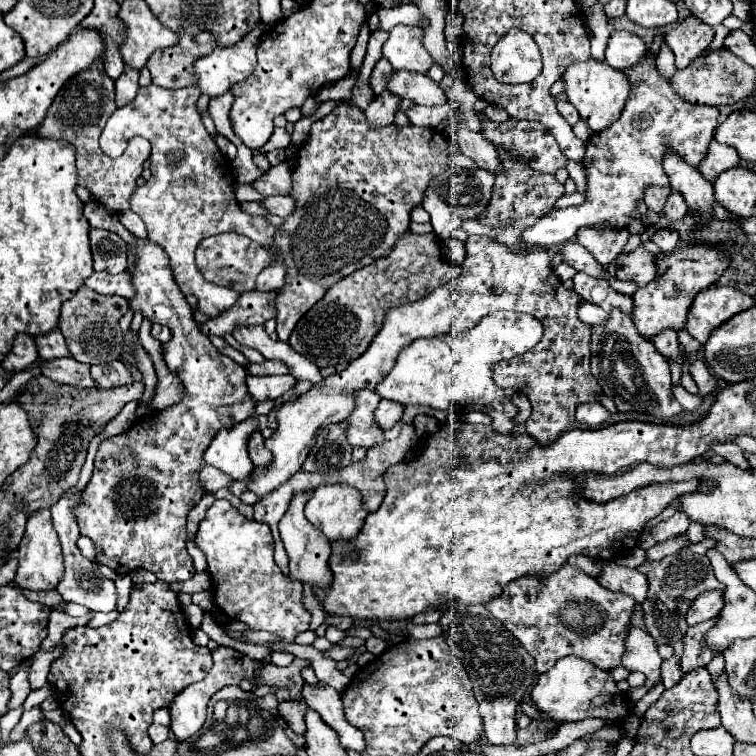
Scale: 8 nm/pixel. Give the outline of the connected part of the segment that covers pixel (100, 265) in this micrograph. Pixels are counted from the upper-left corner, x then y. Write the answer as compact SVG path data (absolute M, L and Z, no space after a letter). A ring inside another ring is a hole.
M91 229L89 237L95 271L123 273L127 269L127 243L119 235L107 229Z

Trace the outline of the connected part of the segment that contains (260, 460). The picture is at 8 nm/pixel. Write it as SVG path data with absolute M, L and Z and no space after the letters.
M255 431L251 437L249 437L249 457L253 459L255 467L265 467L269 461L271 461L271 455L269 451L263 447L263 435L259 431Z

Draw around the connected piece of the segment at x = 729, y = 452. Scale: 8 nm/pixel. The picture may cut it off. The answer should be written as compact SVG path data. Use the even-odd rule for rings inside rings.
M713 443L713 451L715 451L717 455L721 455L725 461L729 461L729 463L733 463L733 465L737 465L737 467L743 467L745 471L751 469L751 465L749 465L749 461L745 459L741 447L735 445L735 443Z

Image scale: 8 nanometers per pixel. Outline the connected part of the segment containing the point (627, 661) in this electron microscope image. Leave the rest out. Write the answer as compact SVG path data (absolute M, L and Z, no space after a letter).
M629 627L629 635L625 639L627 651L623 655L623 667L629 671L641 671L645 675L645 687L651 691L657 683L661 683L661 657L657 653L655 639L637 627Z

